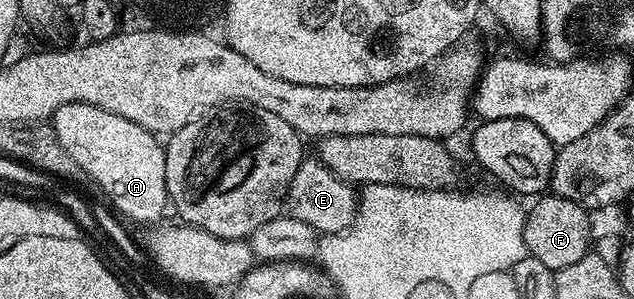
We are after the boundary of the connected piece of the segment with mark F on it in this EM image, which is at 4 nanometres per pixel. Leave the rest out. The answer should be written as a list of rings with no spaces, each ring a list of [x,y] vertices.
[[[551,192],[537,197],[533,202],[536,203],[527,207],[524,216],[524,239],[529,255],[534,260],[542,260],[546,268],[555,272],[575,264],[576,261],[582,260],[582,256],[589,254],[593,218],[589,211],[574,204],[574,200],[566,200]]]

